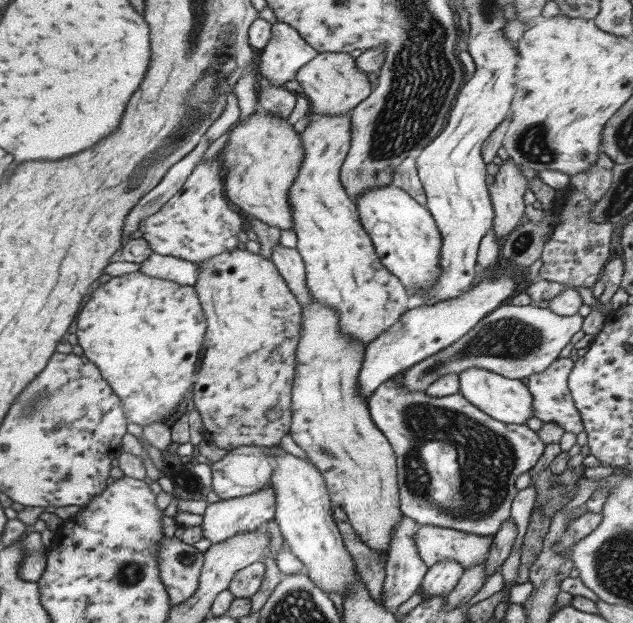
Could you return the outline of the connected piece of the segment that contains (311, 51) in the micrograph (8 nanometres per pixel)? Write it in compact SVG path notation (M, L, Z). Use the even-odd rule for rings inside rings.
M277 21L271 32L272 37L257 60L259 73L272 81L272 86L283 87L284 83L295 79L300 67L319 53L287 23Z

